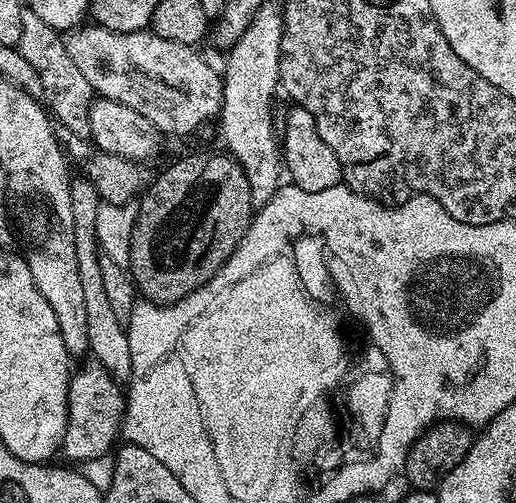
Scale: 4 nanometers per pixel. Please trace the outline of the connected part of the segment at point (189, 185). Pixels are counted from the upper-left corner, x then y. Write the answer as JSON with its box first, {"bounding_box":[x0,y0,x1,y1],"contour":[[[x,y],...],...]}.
{"bounding_box":[128,152,252,304],"contour":[[[202,152],[199,156],[186,156],[168,165],[159,176],[157,173],[151,179],[137,201],[128,271],[135,288],[154,304],[175,304],[177,300],[204,286],[218,273],[220,266],[224,266],[232,250],[236,250],[250,228],[252,205],[248,178],[233,156],[221,155],[209,156]]]}

